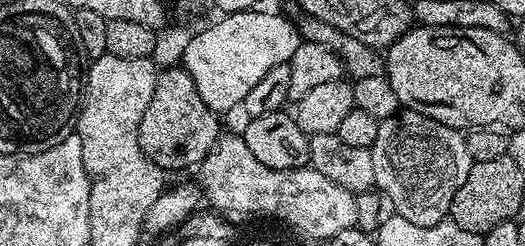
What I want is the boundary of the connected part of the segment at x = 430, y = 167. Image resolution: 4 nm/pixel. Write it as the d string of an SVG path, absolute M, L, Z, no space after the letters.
M401 109L381 121L378 136L370 149L374 160L375 189L387 199L390 206L393 206L391 209L395 213L410 220L410 224L419 226L436 226L449 217L454 192L462 188L462 180L466 180L473 164L471 152L467 148L467 140L461 131L450 128L438 120L430 120L430 116Z

